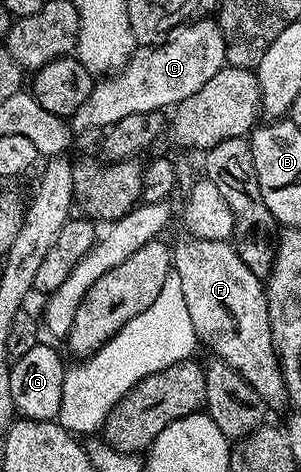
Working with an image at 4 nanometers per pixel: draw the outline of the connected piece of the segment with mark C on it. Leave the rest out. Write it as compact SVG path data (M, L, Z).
M211 18L196 19L173 29L166 42L158 46L138 47L126 66L117 73L102 77L94 83L91 96L84 102L78 112L70 119L74 135L84 129L101 127L104 130L123 120L126 116L146 114L147 111L165 110L176 106L192 93L203 88L207 81L215 76L226 65L226 42L222 35L221 26Z

